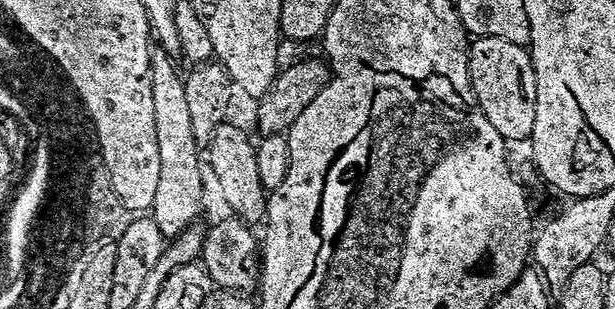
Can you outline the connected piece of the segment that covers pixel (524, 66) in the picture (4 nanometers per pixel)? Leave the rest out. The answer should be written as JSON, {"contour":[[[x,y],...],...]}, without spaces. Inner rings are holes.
{"contour":[[[480,36],[472,39],[467,49],[467,73],[475,103],[485,118],[489,118],[493,130],[508,142],[526,141],[537,118],[537,86],[530,51],[513,42],[505,42],[505,38]]]}

